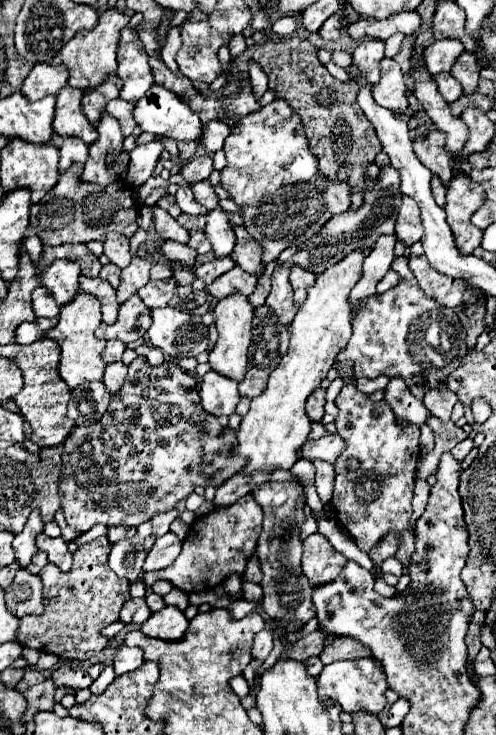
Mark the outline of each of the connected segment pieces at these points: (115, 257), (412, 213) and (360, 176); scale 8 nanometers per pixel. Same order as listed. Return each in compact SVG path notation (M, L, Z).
M116 231L108 233L106 235L106 241L104 241L104 255L118 267L126 267L132 259L130 255L130 243L128 243L128 237L126 235L120 235Z
M402 195L402 207L396 221L396 237L406 245L412 245L420 241L422 231L424 229L420 223L420 207L416 207L416 201L412 197Z
M272 33L266 43L254 51L254 61L270 79L270 89L284 97L288 105L300 115L312 153L318 157L320 173L330 179L344 179L352 191L366 191L374 181L364 181L364 167L374 161L382 145L374 133L372 123L356 105L358 85L352 81L340 83L318 59L318 49L300 37L280 37Z

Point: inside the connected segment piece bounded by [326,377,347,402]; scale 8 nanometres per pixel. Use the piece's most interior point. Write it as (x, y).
(336, 385)

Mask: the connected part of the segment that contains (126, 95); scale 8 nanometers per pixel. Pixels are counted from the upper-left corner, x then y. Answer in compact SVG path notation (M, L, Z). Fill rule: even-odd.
M126 27L122 31L116 75L124 83L120 97L126 101L140 99L154 85L152 67L148 65L148 53L144 51L144 45L138 39L138 33L134 27Z

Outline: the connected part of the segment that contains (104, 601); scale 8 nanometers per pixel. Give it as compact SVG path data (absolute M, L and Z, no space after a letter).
M98 537L92 543L80 545L74 551L74 563L68 573L60 571L52 563L48 563L40 571L40 579L44 585L44 613L40 617L22 617L20 619L20 631L18 631L16 639L22 647L34 647L40 651L48 651L48 653L54 653L54 655L58 655L62 659L70 659L70 661L88 661L90 657L94 657L96 653L100 653L106 647L108 639L102 635L102 629L118 619L122 603L130 597L128 579L120 579L108 567L108 551L110 551L108 539Z

